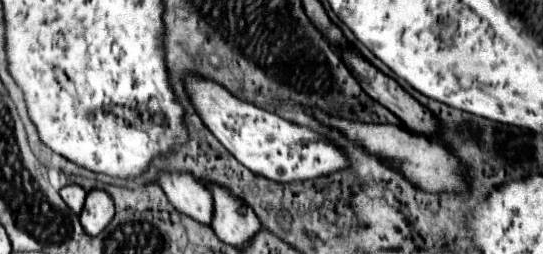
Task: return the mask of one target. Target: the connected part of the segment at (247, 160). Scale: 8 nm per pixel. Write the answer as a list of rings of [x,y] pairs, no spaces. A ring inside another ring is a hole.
[[[193,73],[183,79],[183,85],[189,93],[191,105],[195,107],[205,127],[209,127],[219,143],[253,173],[263,175],[271,181],[289,183],[315,179],[347,167],[347,157],[343,155],[343,151],[315,131],[287,123],[275,113],[257,109],[255,105],[233,97],[219,83],[209,83],[209,79],[197,79],[197,75]]]

